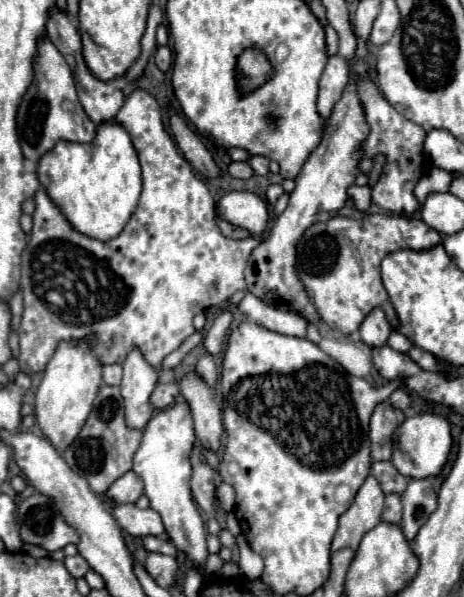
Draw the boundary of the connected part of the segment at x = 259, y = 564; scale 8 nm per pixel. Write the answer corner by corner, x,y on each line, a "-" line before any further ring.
237,537
237,545
239,545
239,569
241,569
241,575
249,581
255,581
261,577
263,573
263,559
259,555
255,555
249,545
245,543
243,537

